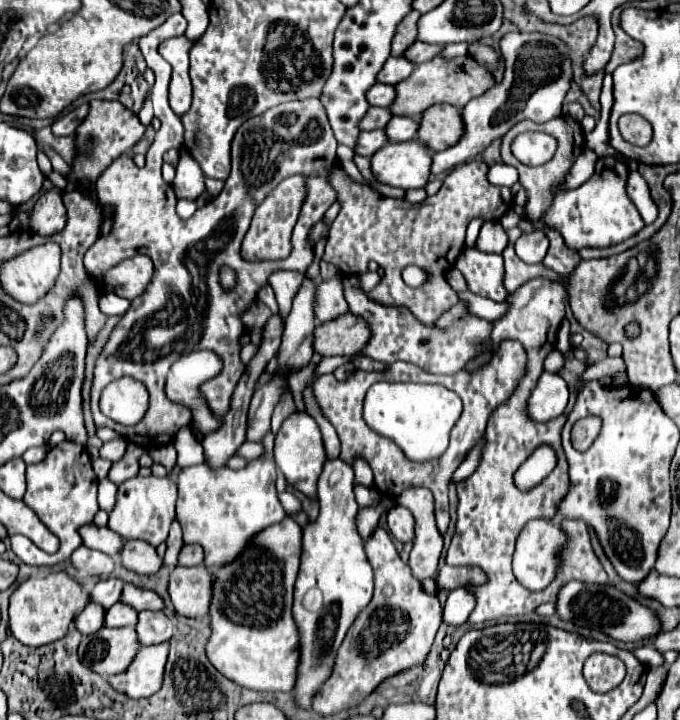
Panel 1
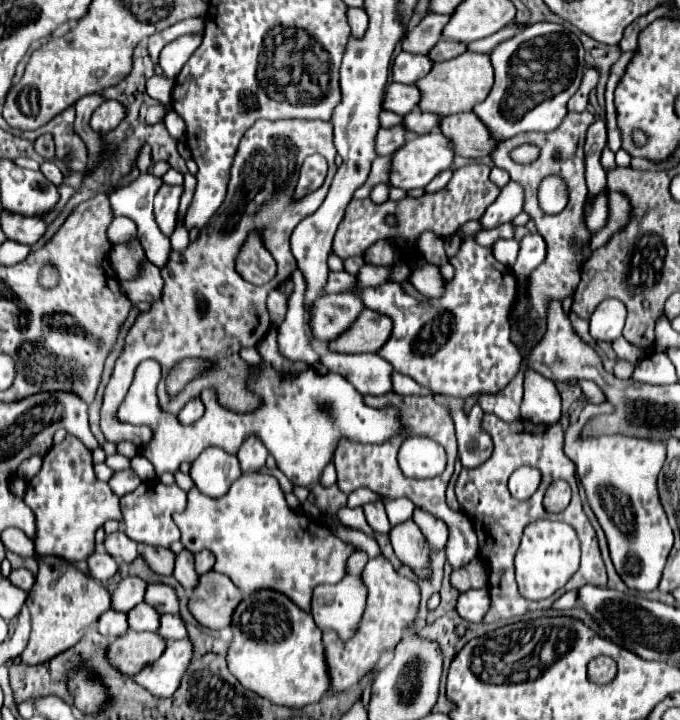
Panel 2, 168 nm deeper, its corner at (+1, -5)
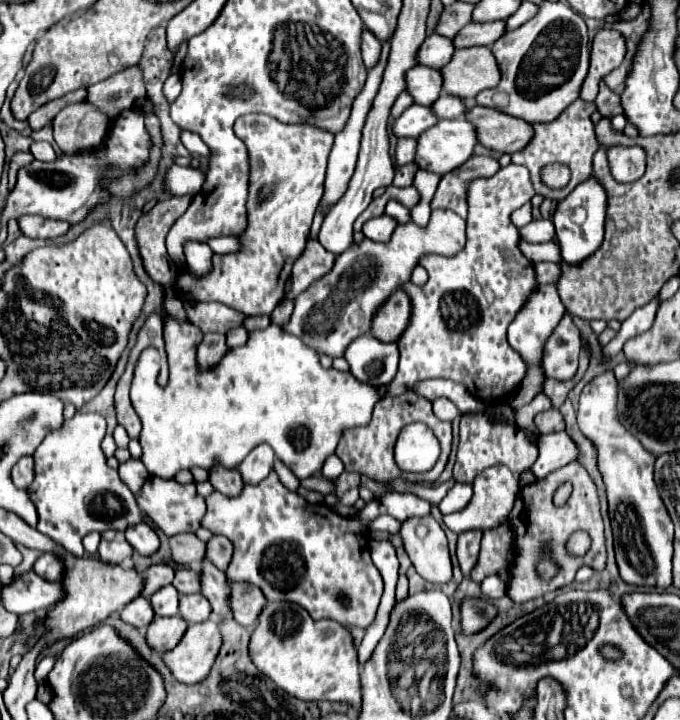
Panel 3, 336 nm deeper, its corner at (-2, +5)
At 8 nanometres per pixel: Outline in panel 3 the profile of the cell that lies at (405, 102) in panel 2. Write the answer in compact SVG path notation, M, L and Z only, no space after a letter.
M415 66L415 68L407 70L405 80L407 80L405 90L421 106L431 106L441 94L441 74L435 68Z

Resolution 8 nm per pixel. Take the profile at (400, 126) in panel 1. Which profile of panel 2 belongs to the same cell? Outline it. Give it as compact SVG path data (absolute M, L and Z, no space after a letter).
M412 112L408 116L404 116L404 126L410 130L410 132L416 132L416 134L428 134L432 132L434 128L438 128L440 124L440 118L430 114L430 112Z

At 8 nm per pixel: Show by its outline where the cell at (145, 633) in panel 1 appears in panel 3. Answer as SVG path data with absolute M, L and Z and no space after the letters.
M187 594L179 600L179 616L185 622L205 622L209 618L211 606L203 594Z

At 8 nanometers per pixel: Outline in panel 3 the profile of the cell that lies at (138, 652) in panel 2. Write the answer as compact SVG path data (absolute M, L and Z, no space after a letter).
M157 616L149 624L145 640L151 646L151 650L167 652L177 646L185 628L187 628L187 622L183 622L179 616L173 616L173 618L159 618Z

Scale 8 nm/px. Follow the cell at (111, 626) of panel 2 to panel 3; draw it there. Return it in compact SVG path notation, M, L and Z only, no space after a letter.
M143 596L135 598L135 602L129 602L123 610L119 610L119 616L123 622L127 622L139 630L145 630L149 626L149 622L155 618L149 598L143 598Z

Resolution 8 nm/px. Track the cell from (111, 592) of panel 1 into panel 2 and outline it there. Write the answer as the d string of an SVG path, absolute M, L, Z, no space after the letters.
M130 576L120 582L120 586L112 592L112 606L120 612L130 612L136 604L144 602L144 588L148 584L142 578Z

